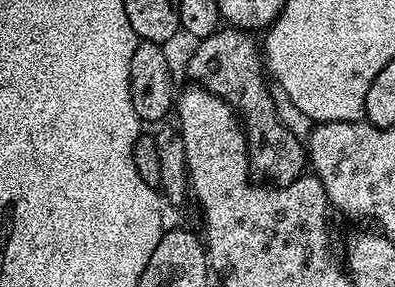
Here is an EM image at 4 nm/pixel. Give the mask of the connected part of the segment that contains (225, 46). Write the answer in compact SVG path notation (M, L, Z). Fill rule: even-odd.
M220 27L213 35L202 38L195 54L187 61L187 73L196 86L208 89L213 95L229 103L243 122L243 131L249 142L249 160L252 174L276 185L287 185L304 176L308 168L304 142L296 139L281 123L273 103L271 85L265 72L261 49L255 46L250 32L234 27Z

